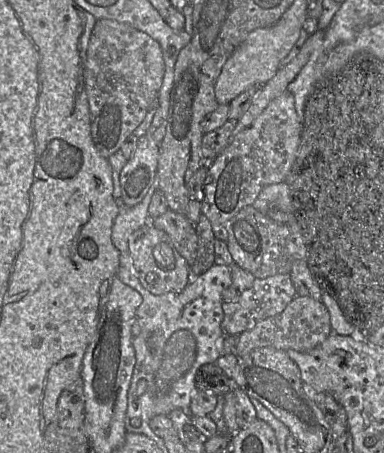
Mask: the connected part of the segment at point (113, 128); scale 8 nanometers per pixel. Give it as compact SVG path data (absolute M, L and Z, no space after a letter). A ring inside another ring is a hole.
M99 19L95 22L86 52L84 87L90 111L91 137L103 158L108 160L121 148L158 100L164 70L161 46L149 35L116 20Z

